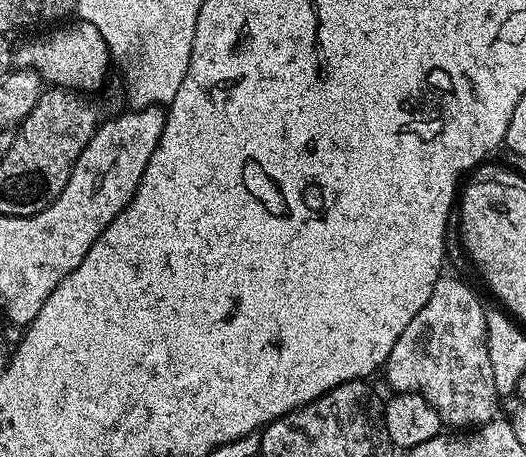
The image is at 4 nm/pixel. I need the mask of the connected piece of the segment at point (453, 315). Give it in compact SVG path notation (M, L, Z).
M443 275L434 283L428 302L408 322L404 334L396 338L396 346L392 346L390 356L384 363L386 380L395 393L417 392L430 403L443 425L454 430L470 430L475 426L489 424L499 415L498 400L500 394L496 390L496 377L492 372L492 358L488 358L488 342L486 341L486 313L478 296L462 280L453 280Z

